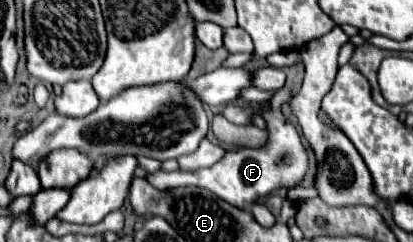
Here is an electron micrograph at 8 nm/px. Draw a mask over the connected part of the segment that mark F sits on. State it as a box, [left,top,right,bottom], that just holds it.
[147,88,307,209]

